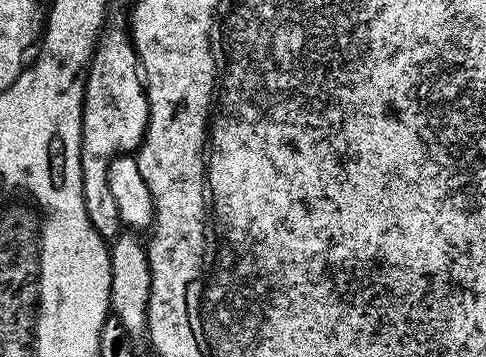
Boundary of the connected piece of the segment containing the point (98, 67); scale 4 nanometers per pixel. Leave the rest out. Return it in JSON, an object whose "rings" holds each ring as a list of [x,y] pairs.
{"rings":[[[109,24],[100,35],[96,44],[96,54],[92,57],[92,65],[88,69],[88,78],[84,84],[84,114],[82,115],[82,131],[80,132],[80,166],[82,167],[82,199],[86,203],[86,215],[90,215],[90,223],[105,239],[120,236],[120,208],[114,203],[114,195],[110,195],[108,167],[117,157],[135,154],[142,142],[148,126],[148,95],[142,70],[138,64],[136,49],[127,28]]]}

